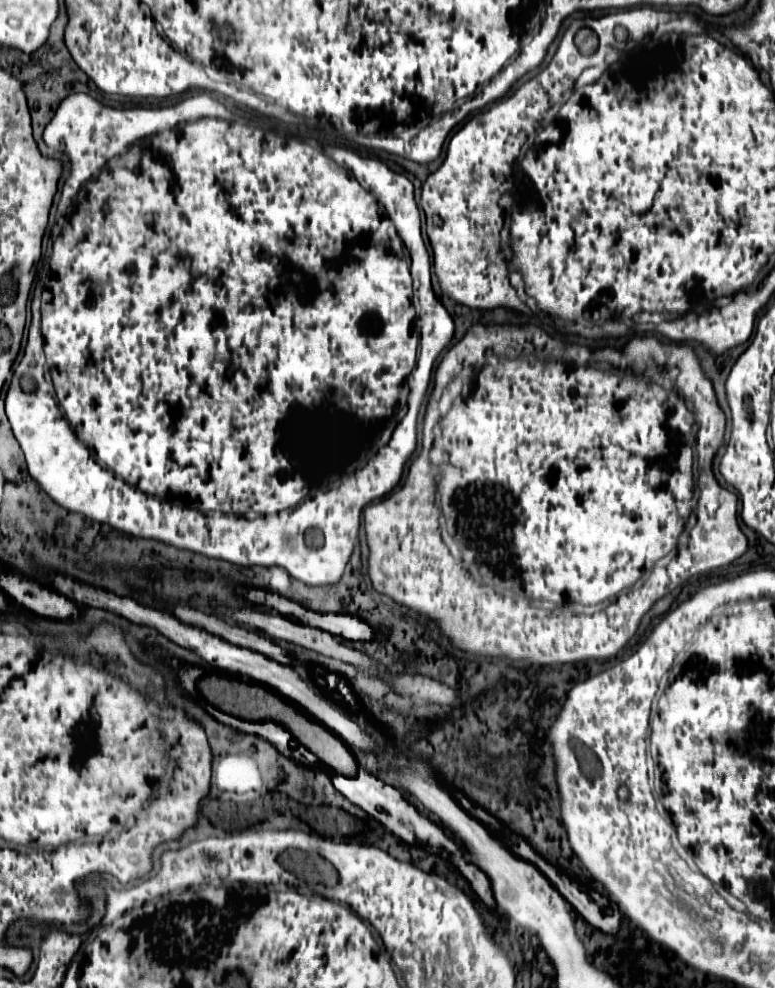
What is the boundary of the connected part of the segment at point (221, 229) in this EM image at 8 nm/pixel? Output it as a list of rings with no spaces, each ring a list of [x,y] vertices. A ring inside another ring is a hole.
[[[73,93],[61,101],[55,117],[45,127],[43,139],[47,147],[53,151],[63,151],[71,159],[71,177],[65,181],[65,187],[61,191],[61,201],[58,203],[57,212],[59,216],[67,216],[73,201],[73,213],[67,217],[67,223],[63,225],[65,231],[61,231],[61,227],[53,227],[52,230],[51,238],[52,240],[57,238],[57,241],[53,243],[53,253],[51,253],[51,263],[49,263],[51,281],[49,281],[49,289],[43,293],[43,301],[41,301],[42,288],[37,285],[34,289],[27,347],[19,365],[13,371],[13,381],[5,397],[7,419],[11,423],[15,439],[19,441],[25,453],[29,475],[39,483],[39,487],[57,505],[69,511],[83,513],[85,517],[93,521],[109,523],[111,527],[131,533],[135,537],[157,539],[173,547],[189,549],[189,551],[195,551],[213,559],[223,559],[235,565],[243,565],[243,567],[279,565],[291,577],[307,585],[337,583],[357,543],[361,509],[373,499],[387,495],[399,483],[403,475],[403,467],[417,447],[417,409],[421,401],[426,399],[435,357],[443,351],[443,347],[453,337],[453,319],[447,313],[447,309],[441,305],[441,301],[435,297],[433,287],[431,287],[431,257],[421,234],[421,221],[419,209],[415,203],[413,183],[407,177],[393,173],[385,163],[377,159],[361,159],[353,155],[349,157],[349,165],[341,167],[333,159],[323,155],[321,151],[315,151],[313,147],[309,147],[307,143],[299,143],[295,139],[281,139],[275,135],[267,137],[267,133],[263,133],[261,129],[241,125],[241,123],[217,121],[223,115],[215,119],[203,119],[203,117],[209,117],[209,113],[205,109],[197,109],[193,101],[191,103],[187,101],[187,105],[181,107],[181,115],[177,111],[177,105],[174,105],[170,107],[136,106],[121,109],[99,103],[85,93]],[[405,247],[411,255],[412,300],[415,309],[411,305],[409,265],[405,257]],[[415,310],[417,311],[417,325],[420,325],[419,359],[417,359],[419,337],[413,325]],[[239,371],[243,371],[241,381],[235,379]],[[21,377],[31,377],[35,387],[31,391],[25,391],[21,387]],[[405,379],[411,389],[407,400],[408,412],[395,427],[391,441],[377,451],[377,457],[371,457],[369,461],[367,449],[365,451],[353,449],[353,427],[367,427],[369,421],[389,417],[393,411],[393,405],[399,403],[401,391],[405,387]],[[59,405],[63,407],[65,413],[61,411]],[[157,515],[161,519],[159,529],[155,523]]]

